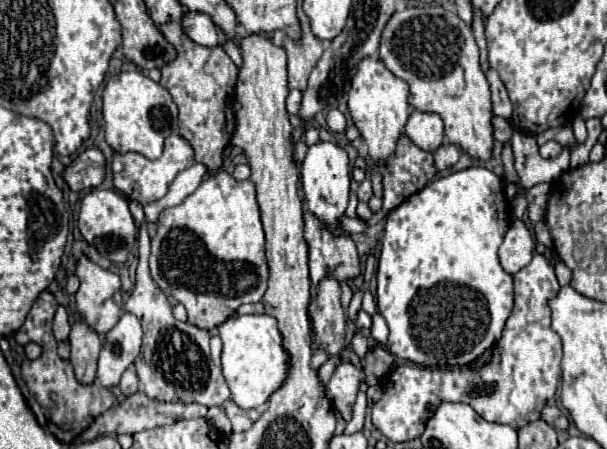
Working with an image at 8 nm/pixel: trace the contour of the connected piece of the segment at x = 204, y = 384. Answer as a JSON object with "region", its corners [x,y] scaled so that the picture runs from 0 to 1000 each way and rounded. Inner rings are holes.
{"region":[[[318,365],[315,374],[301,379],[285,410],[278,414],[278,428],[272,432],[272,441],[265,441],[262,450],[242,454],[236,463],[239,472],[239,490],[229,503],[229,521],[226,521],[226,543],[229,543],[229,592],[226,592],[226,624],[222,624],[222,641],[213,655],[213,668],[206,673],[206,690],[222,699],[232,713],[236,726],[236,771],[232,771],[232,788],[222,802],[222,824],[232,851],[232,869],[252,886],[252,891],[265,891],[265,895],[325,895],[334,904],[364,904],[374,886],[377,886],[377,864],[374,851],[364,833],[364,820],[348,802],[348,784],[344,784],[344,739],[331,735],[325,726],[315,726],[308,717],[295,717],[285,708],[282,695],[282,677],[275,668],[275,659],[262,646],[262,637],[252,628],[252,619],[245,615],[245,592],[242,592],[242,575],[245,575],[245,521],[242,508],[249,494],[259,494],[259,481],[275,463],[275,459],[292,459],[295,450],[301,450],[311,432],[318,432],[331,401],[341,388],[341,370],[334,365]]]}

